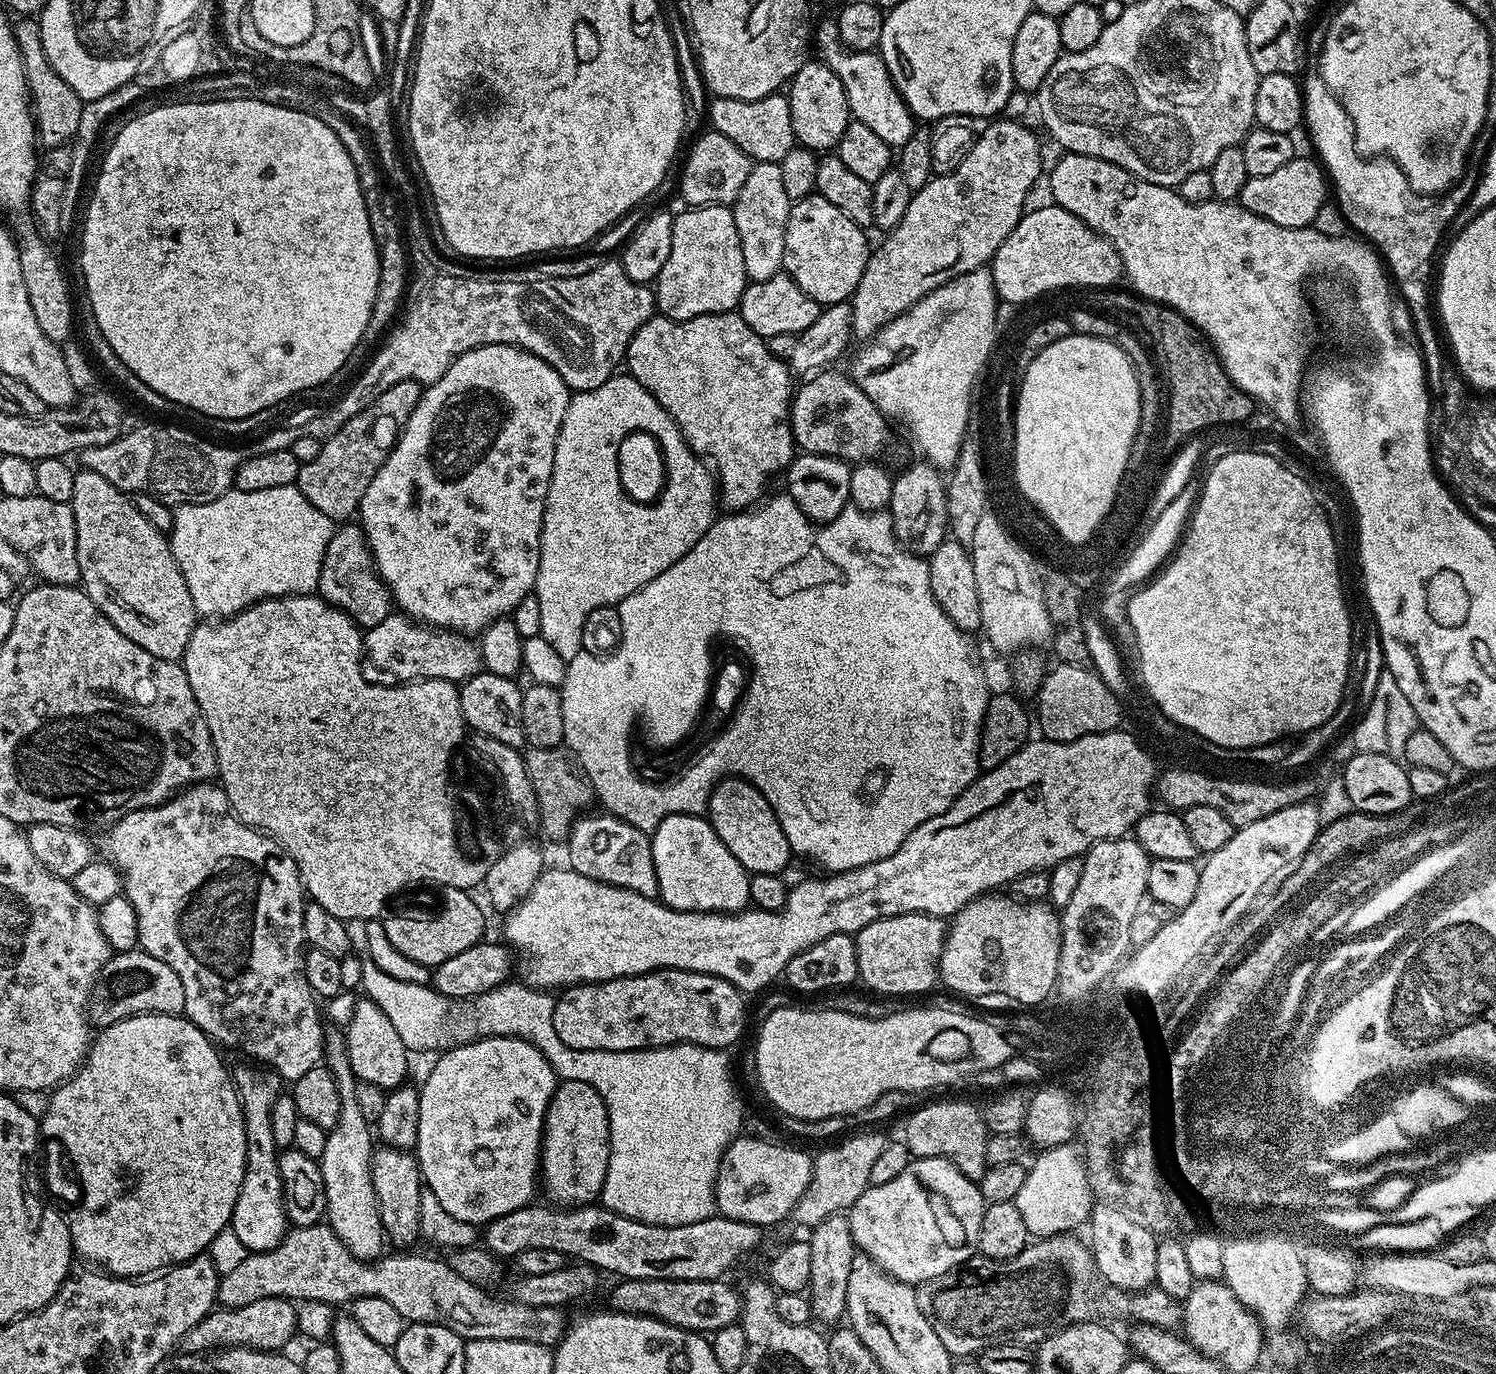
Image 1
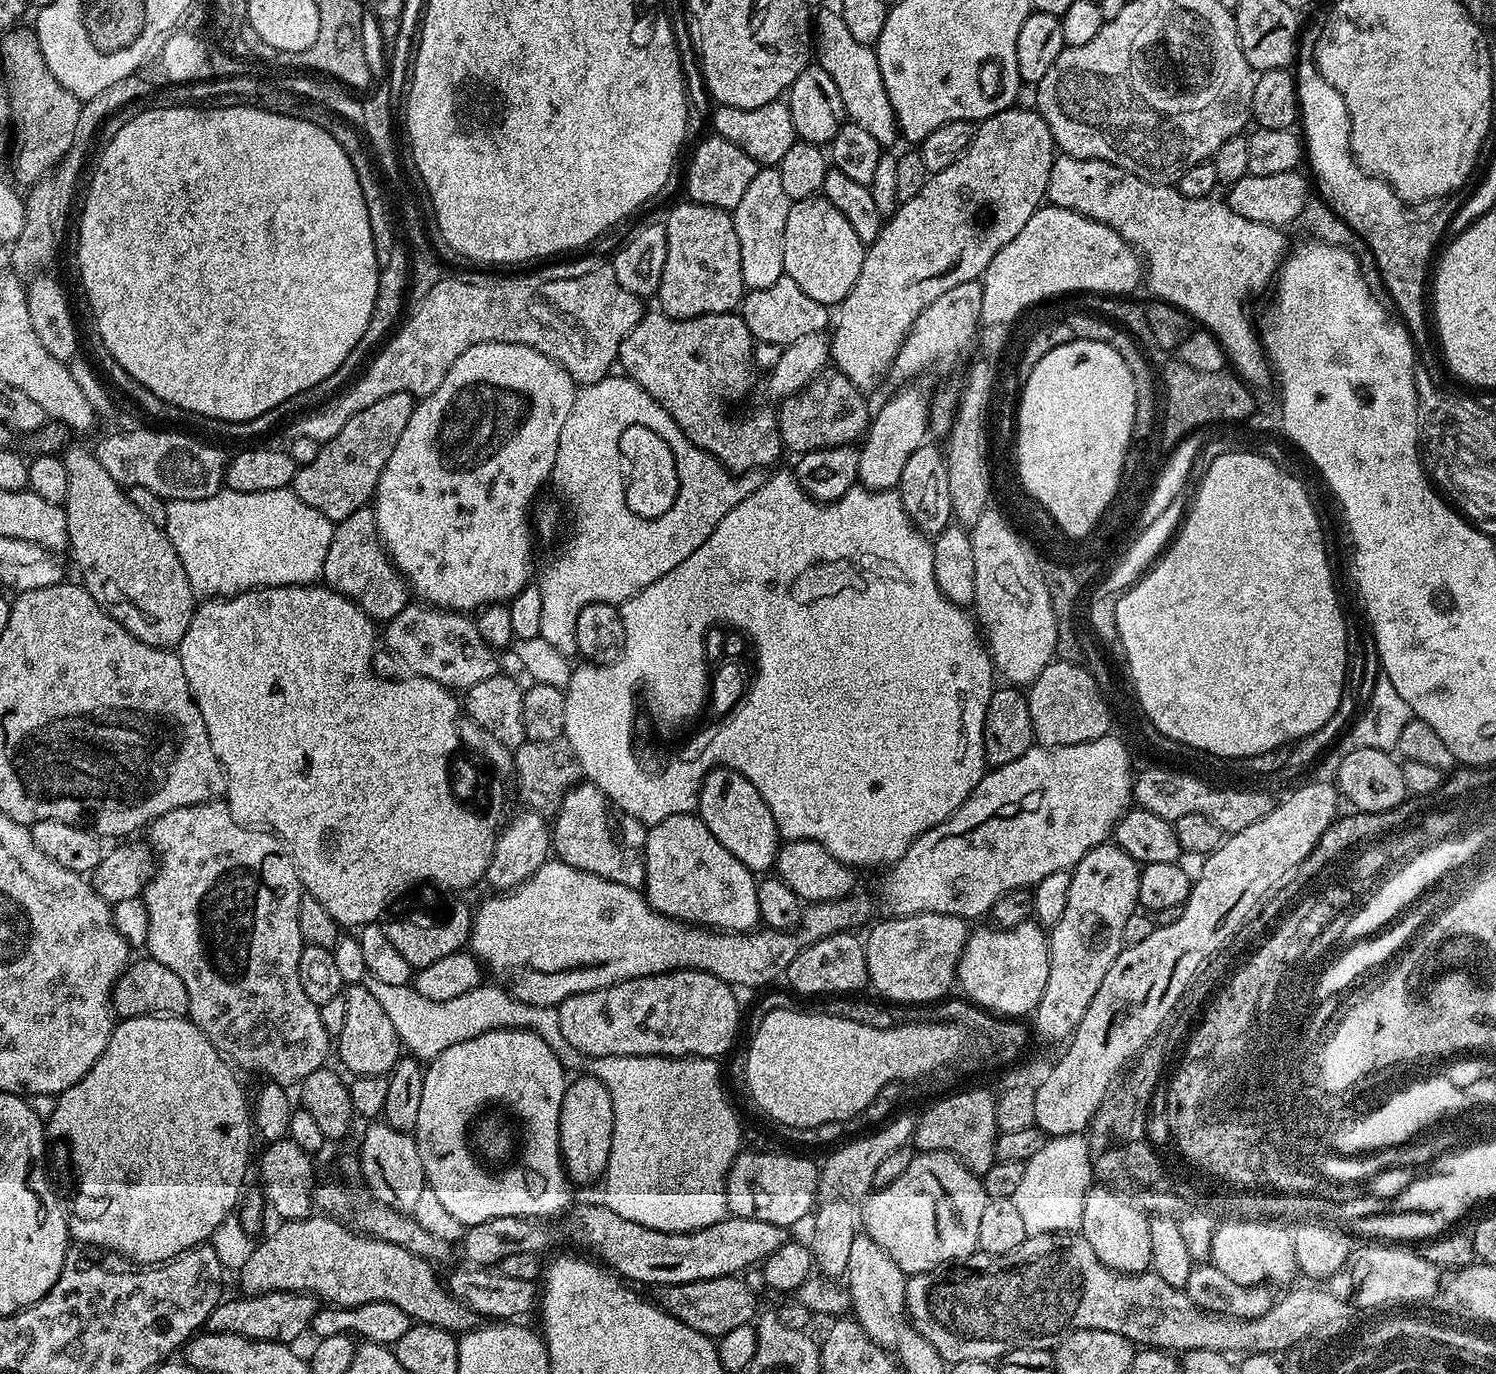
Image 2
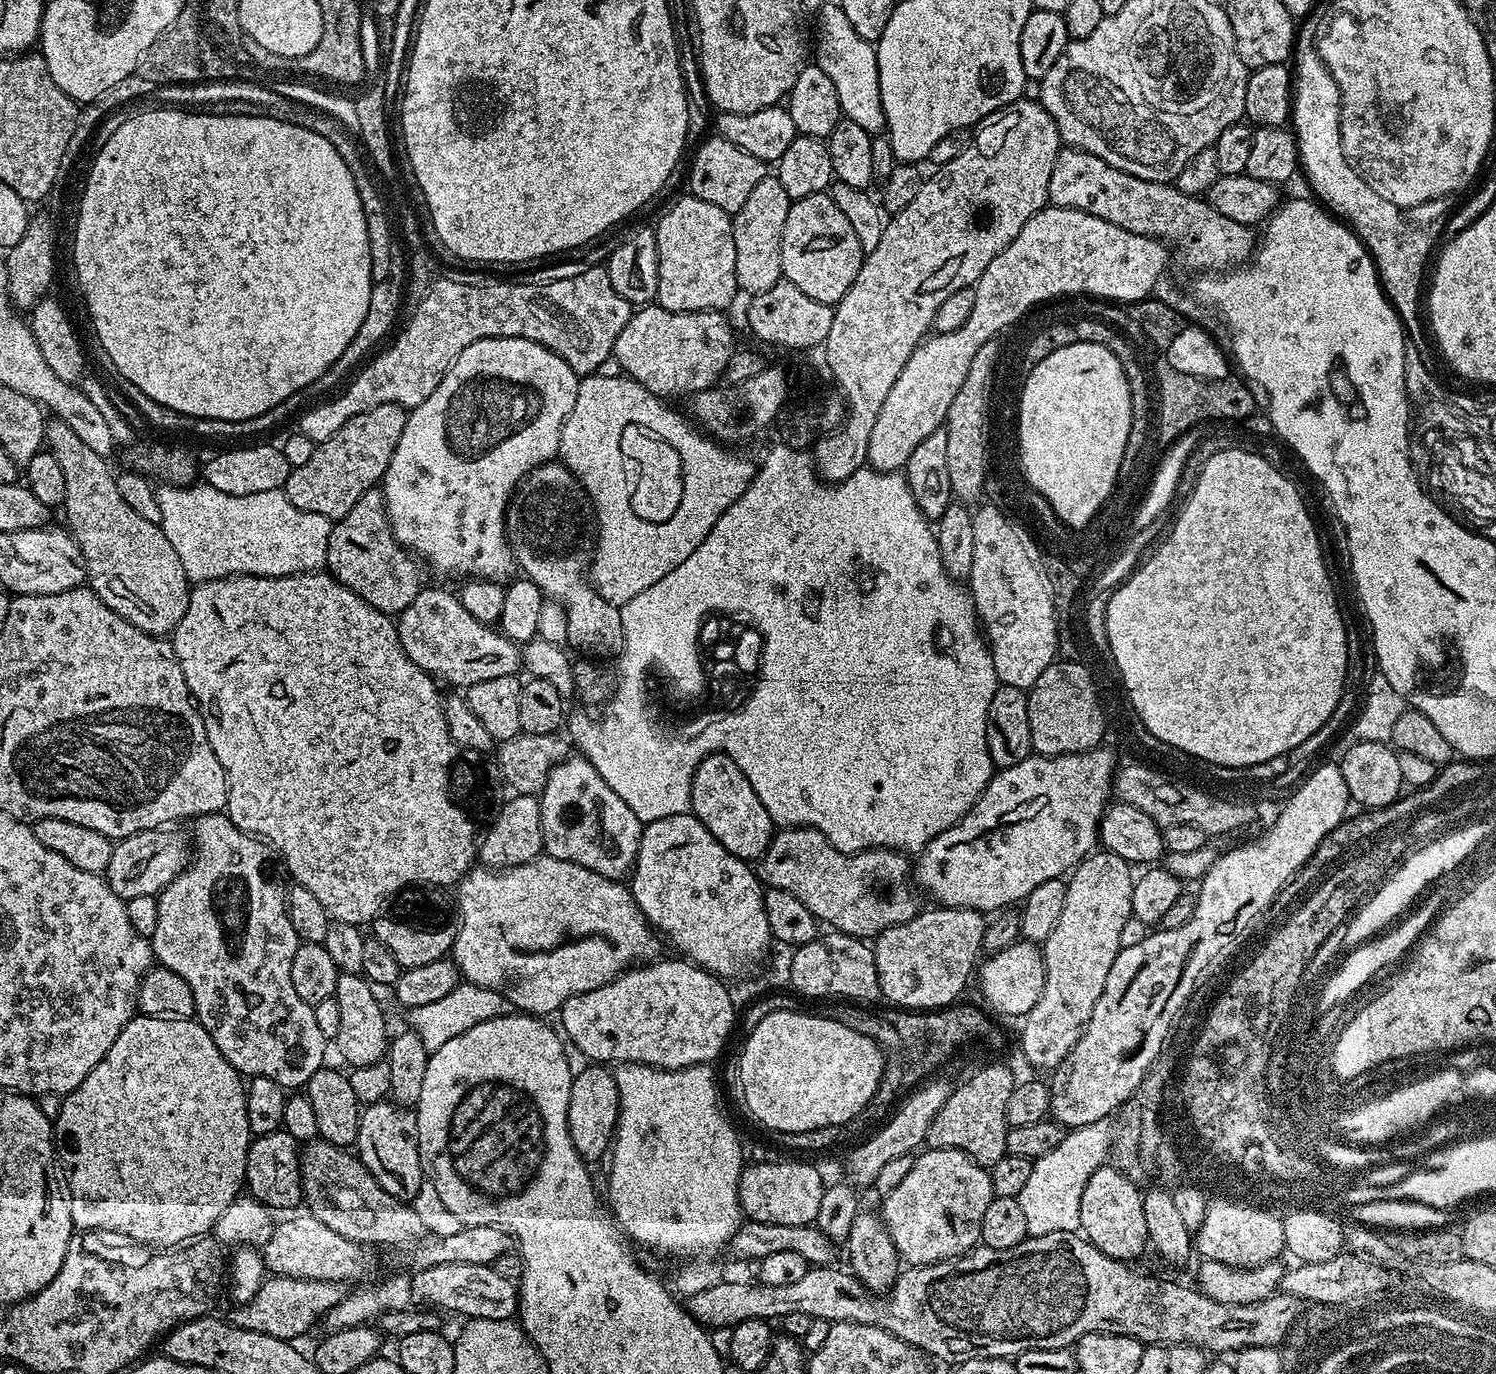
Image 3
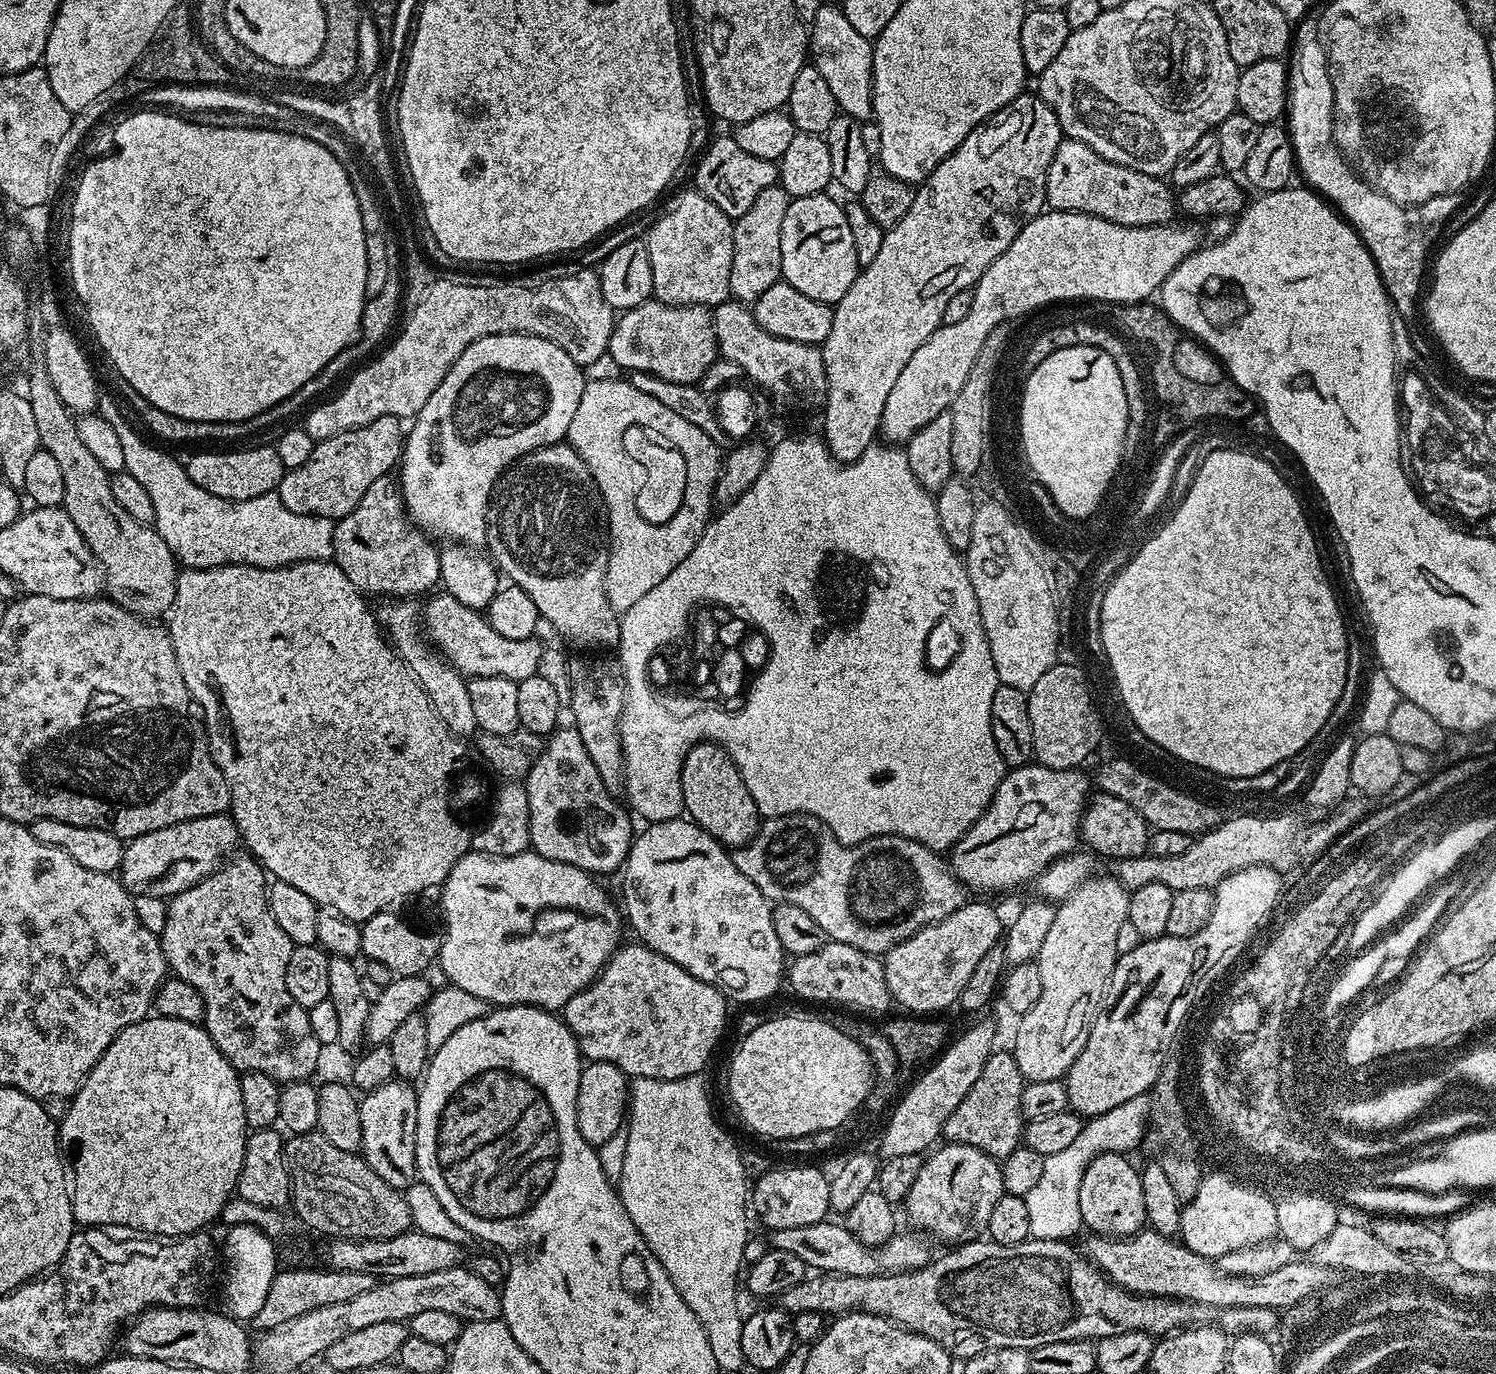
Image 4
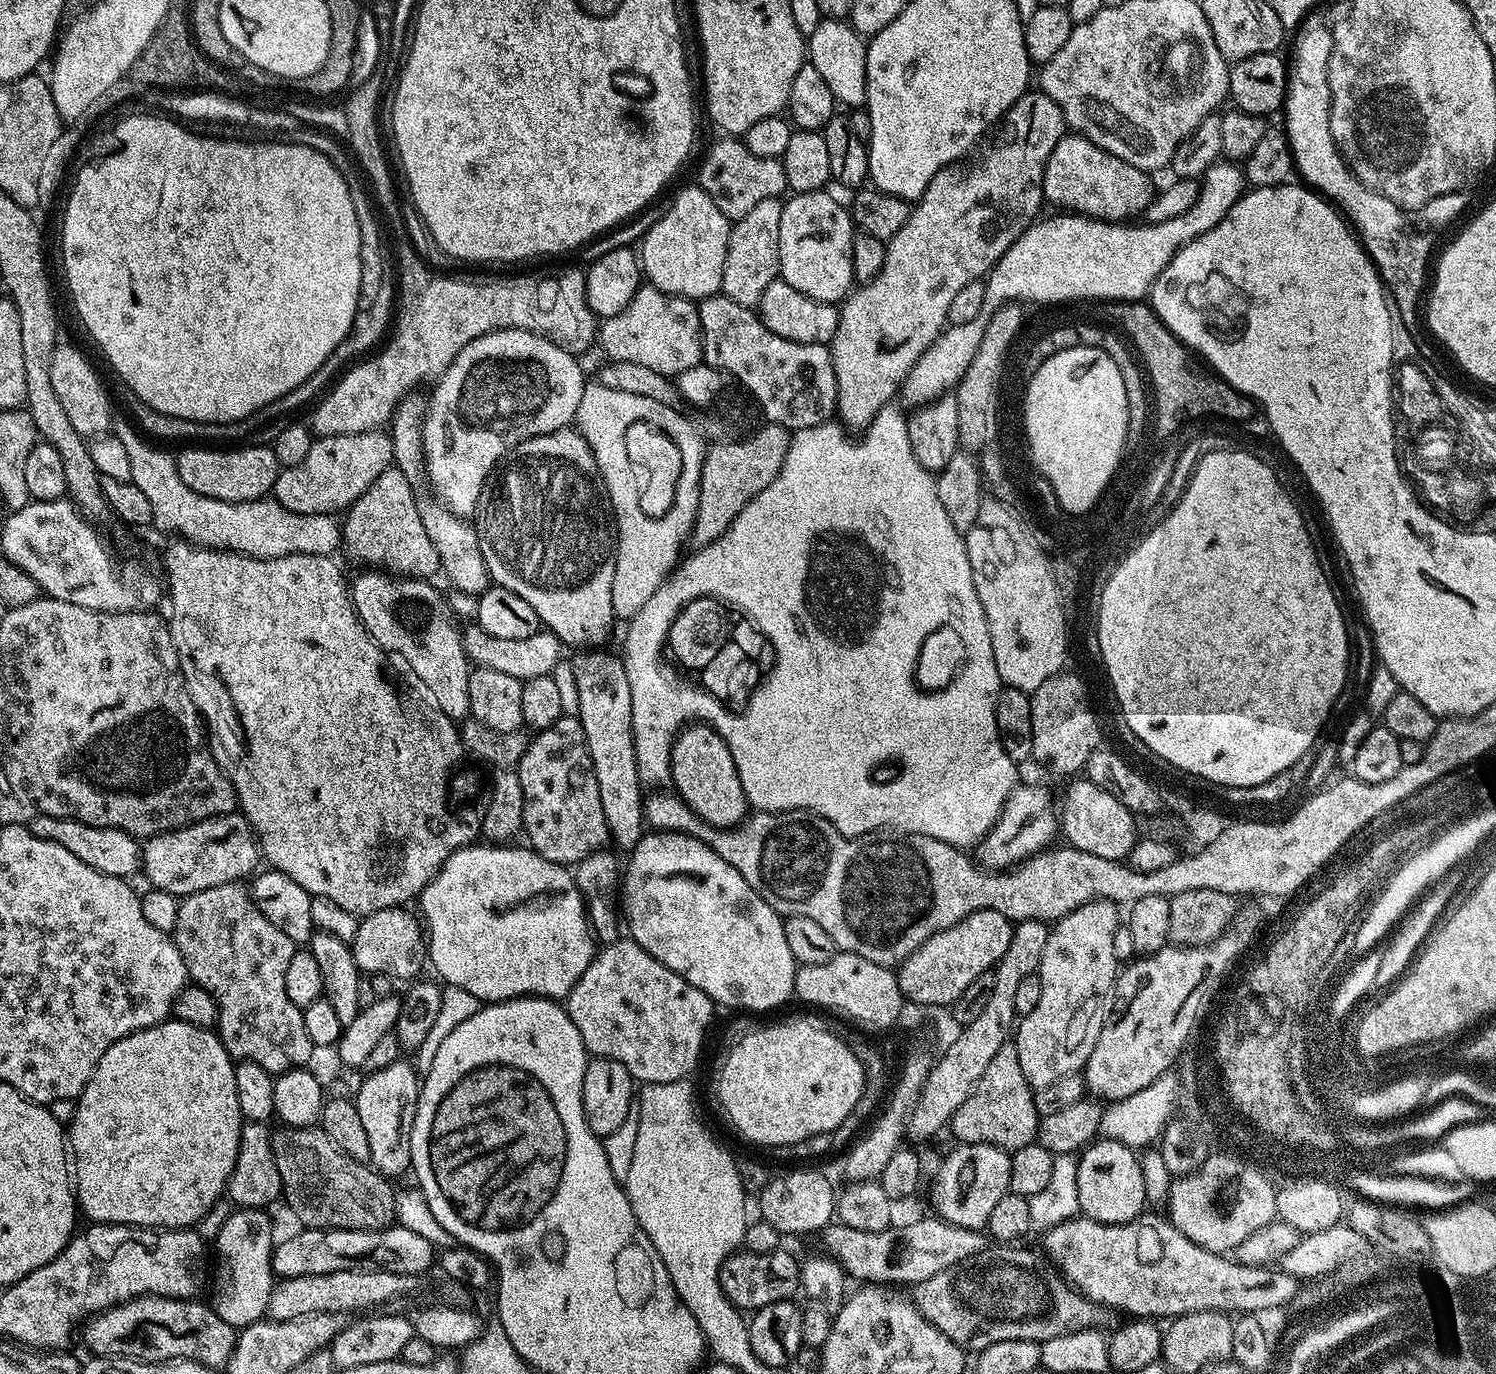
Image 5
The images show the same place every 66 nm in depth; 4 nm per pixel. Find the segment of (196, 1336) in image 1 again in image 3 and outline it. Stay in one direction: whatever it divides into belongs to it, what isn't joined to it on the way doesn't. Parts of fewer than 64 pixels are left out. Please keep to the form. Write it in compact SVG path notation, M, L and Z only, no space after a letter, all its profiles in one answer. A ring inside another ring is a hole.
M269 1275L254 1298L233 1307L230 1322L242 1330L254 1330L258 1334L270 1334L270 1338L296 1342L299 1336L306 1335L315 1324L319 1325L323 1316L338 1306L345 1295L346 1288L342 1284Z

